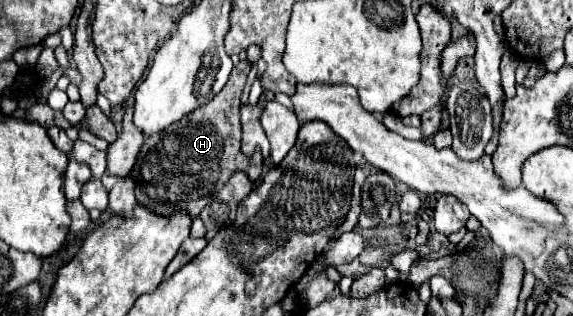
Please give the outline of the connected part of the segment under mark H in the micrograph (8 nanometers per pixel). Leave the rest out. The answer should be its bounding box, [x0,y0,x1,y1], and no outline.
[130,60,262,218]

